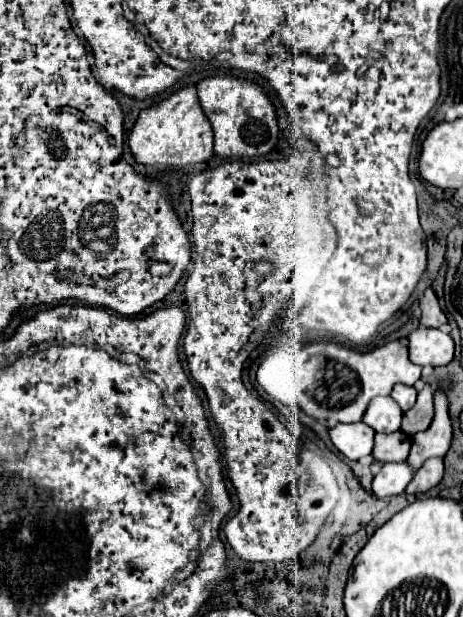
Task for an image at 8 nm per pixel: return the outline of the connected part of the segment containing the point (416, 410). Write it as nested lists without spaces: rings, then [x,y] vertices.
[[[425,385],[417,395],[415,407],[403,413],[401,429],[427,429],[431,421],[433,421],[433,389]]]

